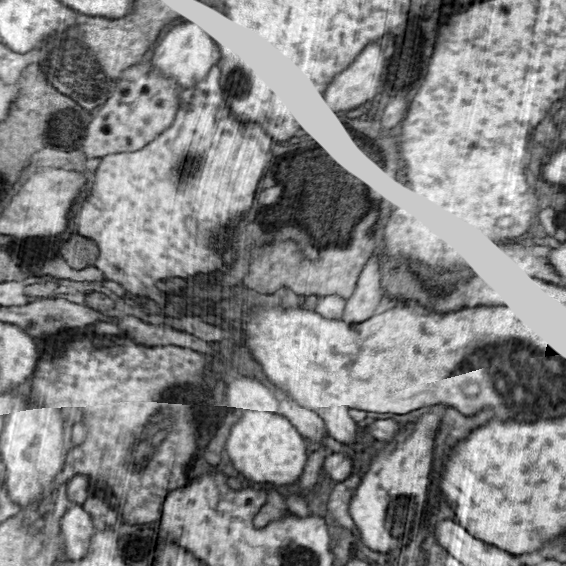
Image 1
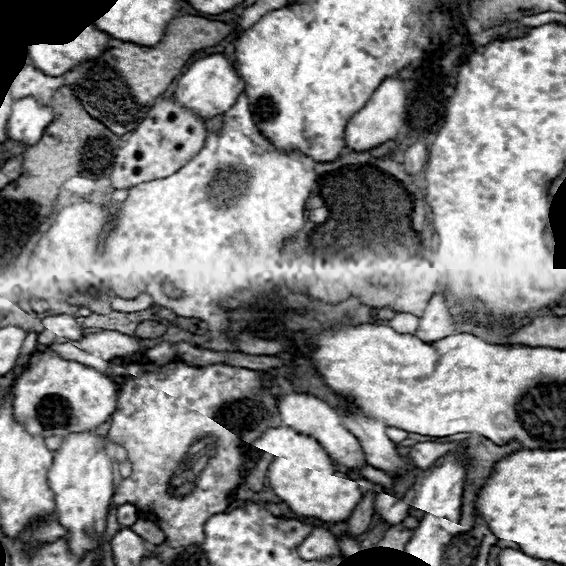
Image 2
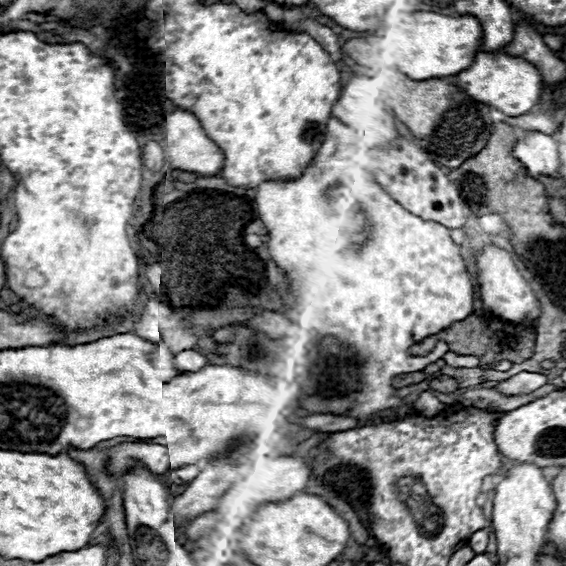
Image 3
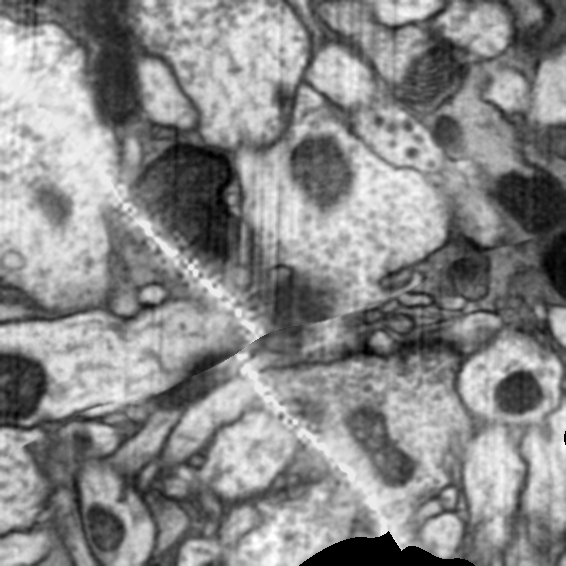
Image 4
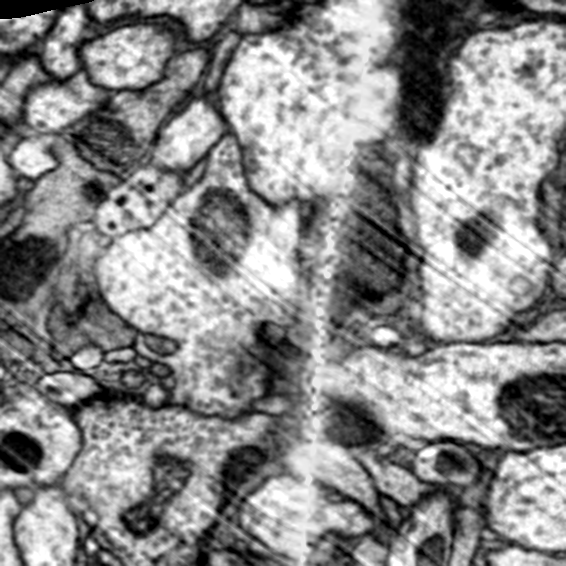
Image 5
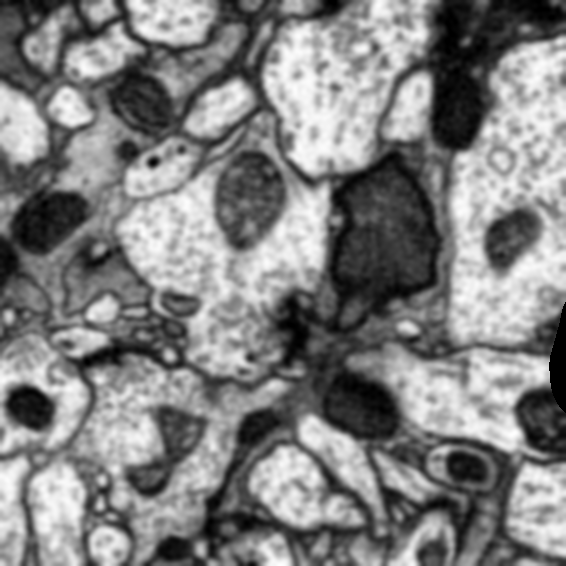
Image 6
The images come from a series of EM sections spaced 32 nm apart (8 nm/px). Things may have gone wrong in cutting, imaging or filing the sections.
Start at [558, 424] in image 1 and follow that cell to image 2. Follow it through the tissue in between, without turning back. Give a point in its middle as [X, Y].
[554, 501]

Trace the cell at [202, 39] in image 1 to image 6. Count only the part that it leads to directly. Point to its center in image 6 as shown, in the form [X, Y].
[223, 106]

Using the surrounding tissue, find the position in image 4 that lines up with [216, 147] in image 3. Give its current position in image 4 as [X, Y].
[191, 102]

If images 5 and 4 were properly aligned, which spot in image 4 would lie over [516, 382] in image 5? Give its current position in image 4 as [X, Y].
[24, 360]

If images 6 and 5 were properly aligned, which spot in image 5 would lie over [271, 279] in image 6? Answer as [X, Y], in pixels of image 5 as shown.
[247, 315]

